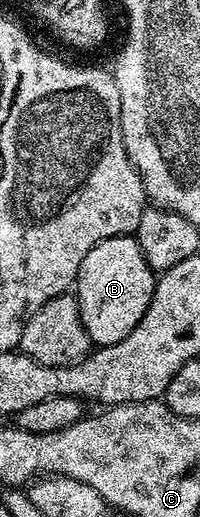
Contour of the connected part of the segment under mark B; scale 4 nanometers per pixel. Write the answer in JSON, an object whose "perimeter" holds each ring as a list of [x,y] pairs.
{"perimeter":[[[135,237],[102,240],[102,244],[94,244],[94,248],[86,252],[86,260],[82,260],[74,283],[74,293],[93,347],[118,344],[118,340],[126,340],[126,336],[138,328],[138,320],[142,320],[146,308],[150,308],[157,277],[157,271],[152,270],[146,256],[142,256]]]}

